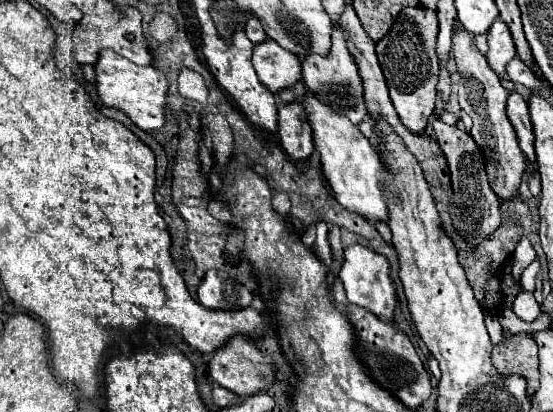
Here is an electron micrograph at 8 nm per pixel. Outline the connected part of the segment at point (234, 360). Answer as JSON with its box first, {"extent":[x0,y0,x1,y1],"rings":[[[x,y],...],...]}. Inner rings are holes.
{"extent":[208,334,276,396],"rings":[[[236,334],[232,340],[224,342],[218,350],[214,350],[214,354],[208,362],[208,370],[210,370],[210,376],[220,386],[224,386],[226,390],[230,390],[234,394],[244,394],[244,396],[266,390],[272,384],[274,372],[276,372],[272,360],[268,356],[264,356],[258,348],[248,344],[248,340],[242,334]]]}

